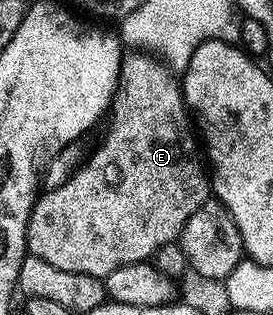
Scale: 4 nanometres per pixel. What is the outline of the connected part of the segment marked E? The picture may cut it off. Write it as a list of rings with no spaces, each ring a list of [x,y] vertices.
[[[125,57],[121,60],[119,90],[111,107],[113,124],[110,125],[109,132],[106,133],[105,141],[102,143],[101,148],[94,155],[92,152],[65,184],[60,185],[54,191],[46,190],[38,198],[37,204],[33,206],[33,212],[29,214],[29,224],[25,230],[28,254],[39,257],[43,261],[57,266],[59,269],[67,269],[67,273],[87,273],[91,277],[104,279],[106,275],[115,273],[115,269],[119,269],[123,265],[152,260],[158,248],[174,242],[178,238],[183,225],[189,220],[191,213],[202,210],[206,206],[205,198],[210,198],[211,183],[207,178],[206,168],[203,166],[203,155],[199,150],[199,143],[195,138],[194,128],[191,126],[191,115],[185,106],[185,97],[178,80],[176,83],[175,80],[171,79],[173,77],[170,75],[170,72],[154,60],[145,57],[139,58],[143,59],[129,59],[129,57]]]

